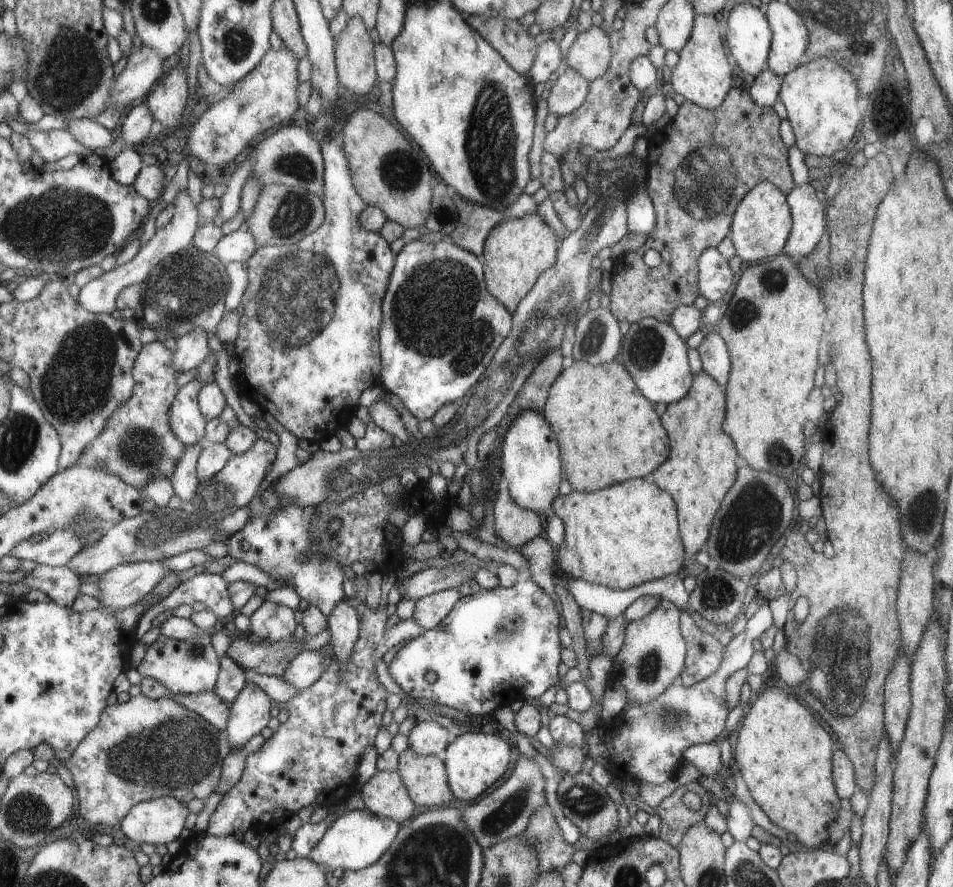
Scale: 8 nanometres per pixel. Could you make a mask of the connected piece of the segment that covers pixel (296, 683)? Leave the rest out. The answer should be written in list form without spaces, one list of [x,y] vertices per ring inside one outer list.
[[[320,650],[301,651],[293,657],[288,668],[281,675],[288,683],[299,690],[313,684],[324,670],[326,662]]]

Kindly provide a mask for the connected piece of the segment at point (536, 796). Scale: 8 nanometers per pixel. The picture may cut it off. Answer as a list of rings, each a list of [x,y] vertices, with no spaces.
[[[522,753],[516,759],[513,772],[501,786],[475,802],[459,805],[466,827],[474,834],[481,847],[489,848],[506,838],[519,835],[528,825],[535,809],[546,804],[541,769],[531,758]]]

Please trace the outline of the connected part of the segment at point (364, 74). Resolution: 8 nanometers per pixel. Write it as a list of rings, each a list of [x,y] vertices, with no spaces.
[[[360,16],[347,18],[345,27],[335,36],[336,75],[349,92],[367,94],[375,84],[373,42]]]

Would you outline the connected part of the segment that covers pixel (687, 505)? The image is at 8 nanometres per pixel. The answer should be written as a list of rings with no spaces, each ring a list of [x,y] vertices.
[[[701,370],[693,375],[693,384],[685,396],[667,405],[661,414],[669,442],[673,442],[673,446],[669,446],[673,454],[653,470],[651,478],[661,490],[669,490],[676,503],[680,539],[690,556],[703,547],[720,502],[736,480],[735,446],[723,429],[725,406],[724,387]]]

